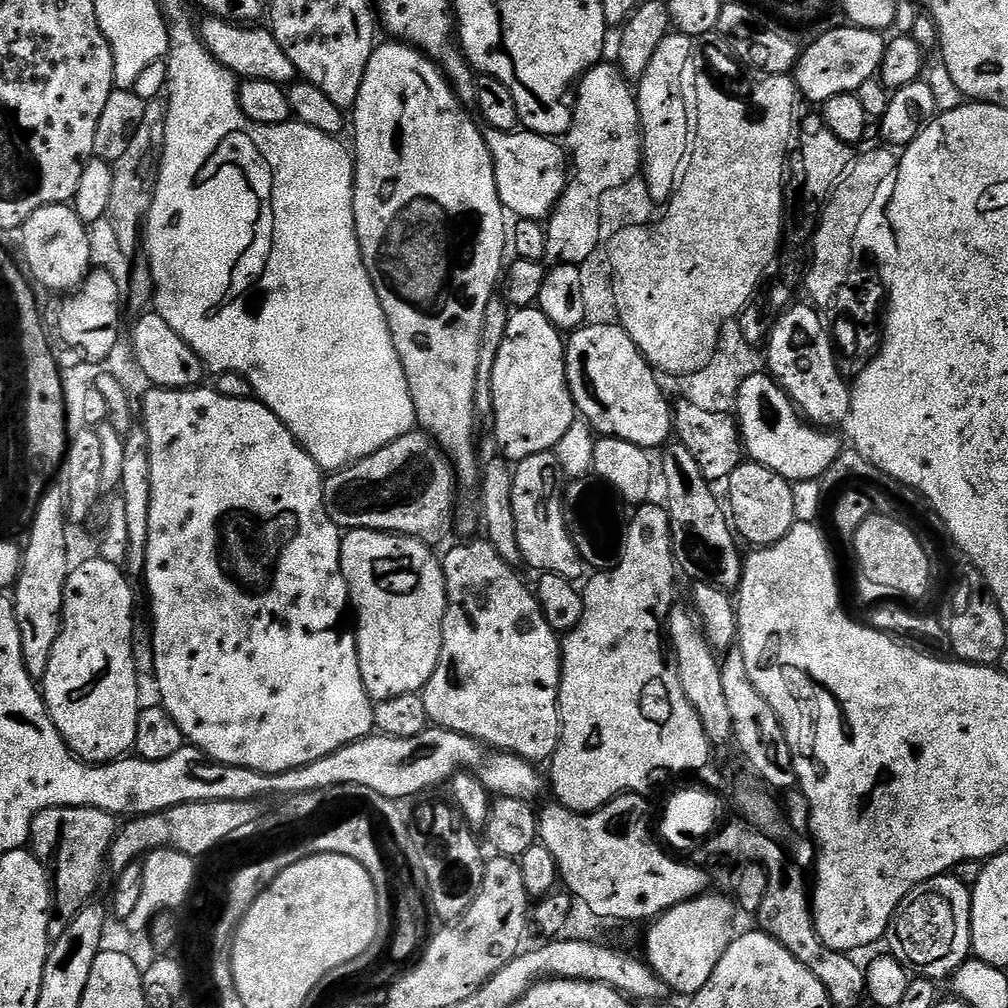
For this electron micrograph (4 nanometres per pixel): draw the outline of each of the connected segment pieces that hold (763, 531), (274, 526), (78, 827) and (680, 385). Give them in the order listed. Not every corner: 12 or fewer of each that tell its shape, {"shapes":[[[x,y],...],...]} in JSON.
{"shapes":[[[740,463],[728,475],[730,523],[769,548],[797,524],[793,481]],[[149,387],[159,703],[267,776],[373,735],[322,470]],[[47,808],[30,848],[54,893],[49,937],[95,897],[113,813]],[[739,319],[722,326],[714,358],[664,376],[669,397],[731,413],[742,382],[761,371]]]}

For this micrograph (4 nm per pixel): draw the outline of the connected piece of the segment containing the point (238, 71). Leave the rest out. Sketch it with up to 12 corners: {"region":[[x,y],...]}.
{"region":[[209,15],[200,41],[241,81],[288,86],[294,62],[267,27]]}

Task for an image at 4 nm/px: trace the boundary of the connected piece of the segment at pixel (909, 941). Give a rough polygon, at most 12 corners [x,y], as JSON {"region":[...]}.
{"region":[[922,882],[887,951],[909,973],[951,977],[972,952],[972,888]]}

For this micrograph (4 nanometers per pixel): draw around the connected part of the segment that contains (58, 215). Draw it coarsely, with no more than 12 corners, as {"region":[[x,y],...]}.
{"region":[[75,207],[34,210],[18,229],[31,279],[79,288],[92,240]]}

